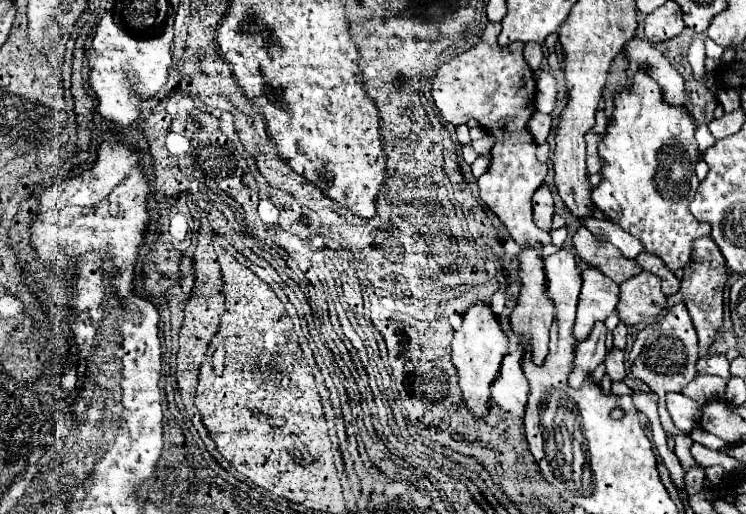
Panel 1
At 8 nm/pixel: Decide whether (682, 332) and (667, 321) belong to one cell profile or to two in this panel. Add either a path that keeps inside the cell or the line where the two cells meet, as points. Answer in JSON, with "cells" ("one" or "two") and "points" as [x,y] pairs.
{"cells":"one","points":[[677,324]]}

